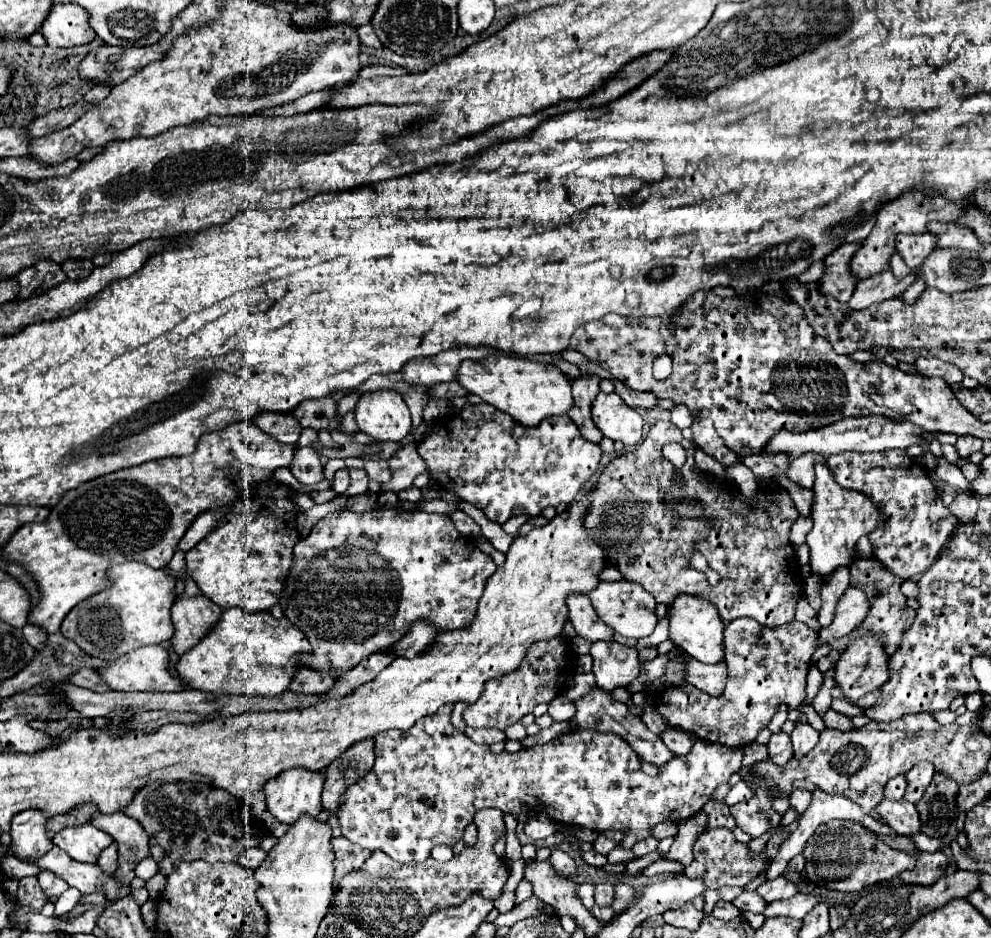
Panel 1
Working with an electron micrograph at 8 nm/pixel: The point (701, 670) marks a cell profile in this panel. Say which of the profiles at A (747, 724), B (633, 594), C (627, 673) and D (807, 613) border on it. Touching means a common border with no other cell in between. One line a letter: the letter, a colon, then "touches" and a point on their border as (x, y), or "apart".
A: touches (707, 692)
B: apart
C: apart
D: apart

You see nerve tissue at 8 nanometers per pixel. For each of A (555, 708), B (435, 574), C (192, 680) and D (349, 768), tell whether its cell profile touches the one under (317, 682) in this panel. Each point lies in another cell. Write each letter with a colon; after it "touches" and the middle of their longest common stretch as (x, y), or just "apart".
A: apart
B: touches (319, 671)
C: touches (293, 677)
D: apart

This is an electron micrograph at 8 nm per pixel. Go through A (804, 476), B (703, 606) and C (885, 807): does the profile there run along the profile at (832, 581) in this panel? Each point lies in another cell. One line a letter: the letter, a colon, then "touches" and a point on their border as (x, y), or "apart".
A: apart
B: apart
C: apart

